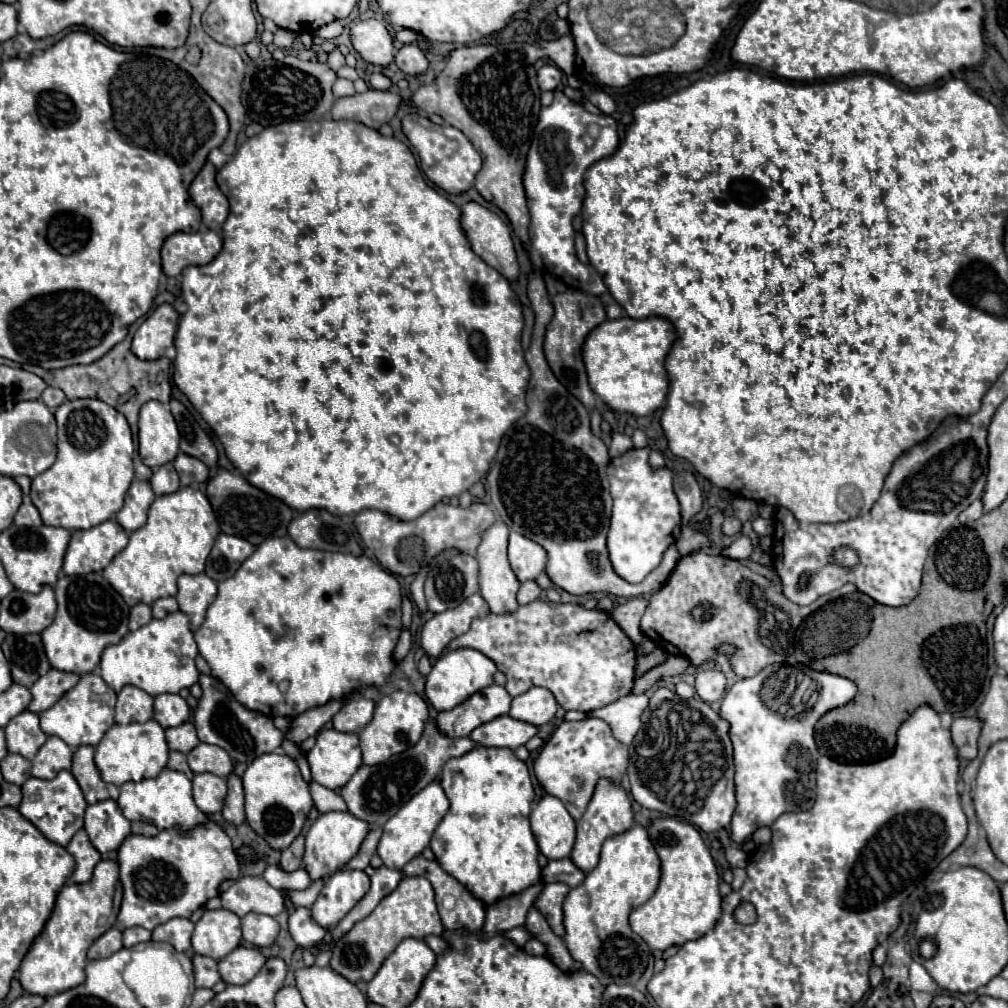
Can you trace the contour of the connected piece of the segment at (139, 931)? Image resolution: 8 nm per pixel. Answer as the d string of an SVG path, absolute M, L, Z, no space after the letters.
M131 927L131 929L123 931L123 945L127 949L131 949L137 943L145 943L145 941L151 941L151 931L147 931L143 927Z

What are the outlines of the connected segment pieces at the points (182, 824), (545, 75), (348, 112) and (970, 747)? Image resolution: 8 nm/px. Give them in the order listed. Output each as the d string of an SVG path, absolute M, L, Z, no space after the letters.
M163 769L161 775L155 779L143 779L139 783L127 781L119 787L121 795L117 799L123 815L129 821L153 821L153 825L163 831L177 827L185 833L195 829L197 825L203 825L211 819L211 815L203 813L201 809L197 811L197 805L193 801L193 785L191 779L183 771L173 771L173 769Z
M543 65L539 69L539 87L541 91L553 91L561 83L561 69L555 65Z
M369 89L365 93L337 99L331 115L333 119L353 119L367 127L379 129L383 123L389 123L395 117L399 99L401 97L397 93Z
M955 719L951 725L951 739L957 747L957 753L961 759L975 759L977 757L977 739L981 733L981 721L979 719Z

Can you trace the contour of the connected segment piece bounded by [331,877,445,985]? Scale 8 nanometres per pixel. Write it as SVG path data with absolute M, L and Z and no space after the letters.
M405 877L399 887L389 893L373 909L371 915L357 921L353 929L337 941L331 957L331 969L341 973L351 983L369 983L379 971L389 953L407 937L423 939L427 935L441 935L443 923L435 905L435 891L425 877Z

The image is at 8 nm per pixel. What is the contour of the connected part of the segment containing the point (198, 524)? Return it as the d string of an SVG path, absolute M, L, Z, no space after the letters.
M193 487L157 497L149 509L147 523L129 537L129 545L103 569L103 577L127 601L127 605L147 603L177 595L177 577L183 573L203 573L211 545L219 535L209 499Z

